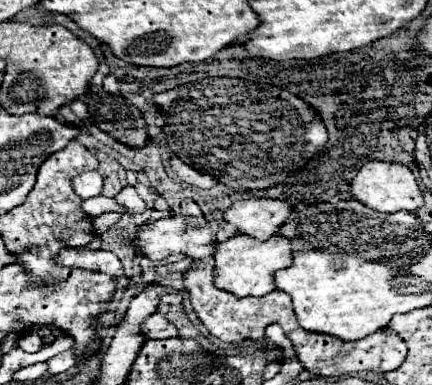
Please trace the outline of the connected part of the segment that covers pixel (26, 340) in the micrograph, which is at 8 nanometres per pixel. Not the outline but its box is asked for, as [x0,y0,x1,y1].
[19,334,43,352]

